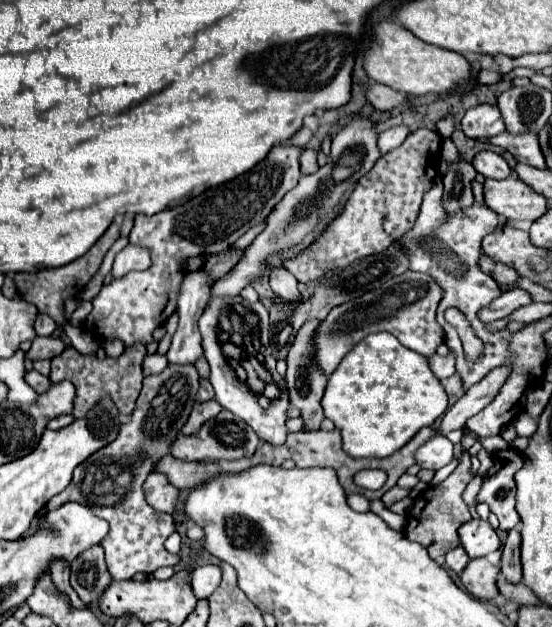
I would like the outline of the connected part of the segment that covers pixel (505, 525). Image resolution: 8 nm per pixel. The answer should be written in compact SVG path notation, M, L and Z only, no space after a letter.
M507 448L493 454L493 466L483 476L479 502L489 504L491 512L499 518L499 530L509 532L519 524L519 514L515 510L515 472L523 464L523 454Z

